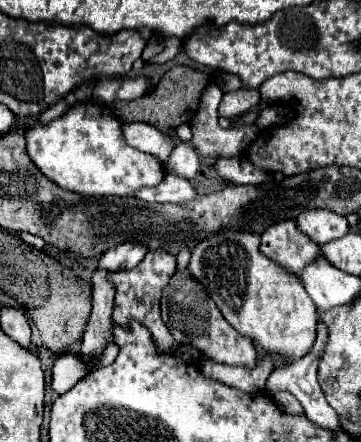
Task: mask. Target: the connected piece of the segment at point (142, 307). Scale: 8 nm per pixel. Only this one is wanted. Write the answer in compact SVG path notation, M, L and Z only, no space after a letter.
M152 250L146 254L146 258L132 270L120 270L112 272L108 278L116 284L116 298L114 298L114 320L118 324L126 324L126 320L140 320L154 336L156 346L162 352L176 352L178 342L172 338L170 330L164 326L160 318L160 296L164 284L168 284L168 278L172 278L172 270L176 270L176 256L164 250Z

